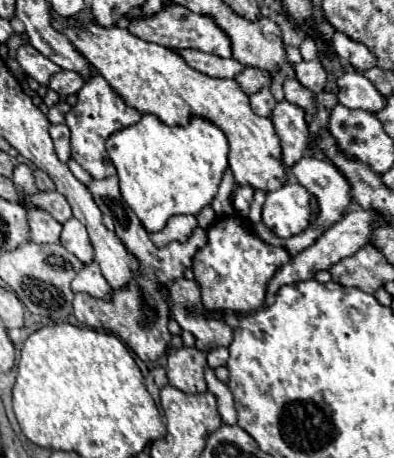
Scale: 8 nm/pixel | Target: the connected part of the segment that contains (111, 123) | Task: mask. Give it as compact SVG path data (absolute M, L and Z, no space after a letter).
M91 67L91 79L85 83L85 87L77 93L77 105L71 107L71 111L65 115L65 125L71 129L71 157L91 173L93 179L105 179L109 175L115 175L115 167L105 151L105 141L111 133L129 127L141 119L141 113L133 107L129 107L111 87L109 83L99 75L95 67Z

